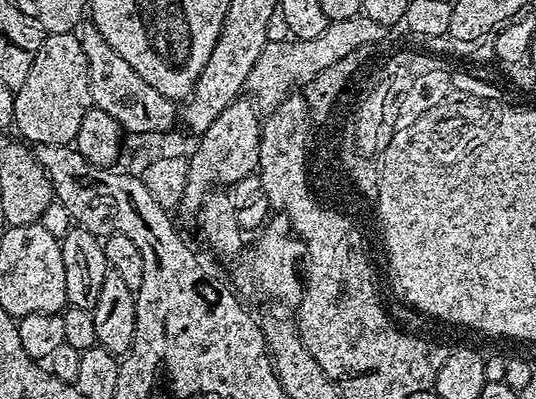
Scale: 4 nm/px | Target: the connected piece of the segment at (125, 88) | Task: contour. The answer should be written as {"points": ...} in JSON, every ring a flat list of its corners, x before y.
{"points":[[90,22,79,25,77,35,81,42,81,50,85,50,85,58,89,61,89,90,91,91,91,103,94,107,105,110,105,114,117,118,117,122,123,127,124,133,136,132,139,136,147,136,150,132,167,132,177,124,176,101,165,98,165,94,153,90,105,38,101,38,101,30]]}

